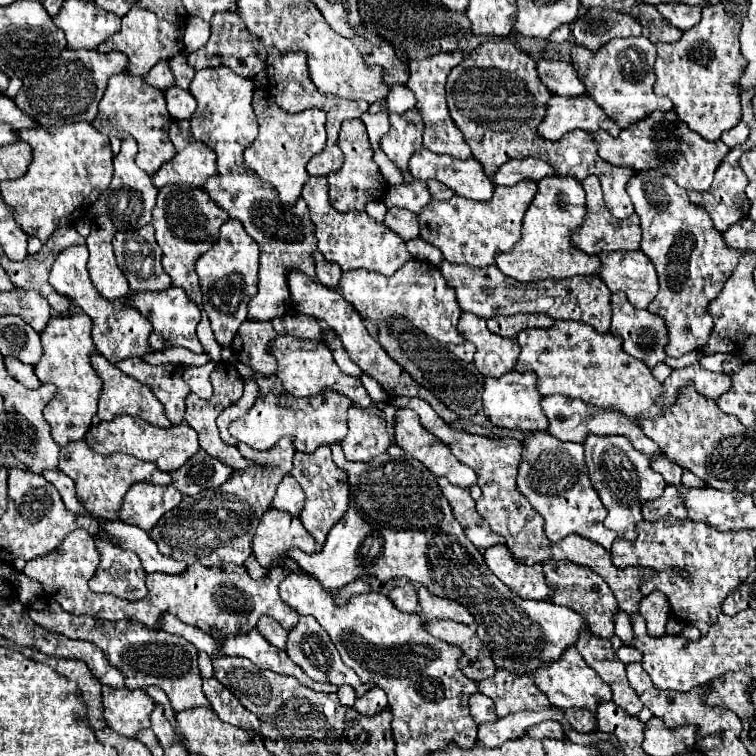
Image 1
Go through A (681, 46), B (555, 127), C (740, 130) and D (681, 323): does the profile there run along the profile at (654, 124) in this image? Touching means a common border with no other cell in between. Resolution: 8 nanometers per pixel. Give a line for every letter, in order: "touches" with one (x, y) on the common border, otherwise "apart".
A: touches (693, 129)
B: touches (608, 132)
C: touches (724, 143)
D: touches (664, 175)

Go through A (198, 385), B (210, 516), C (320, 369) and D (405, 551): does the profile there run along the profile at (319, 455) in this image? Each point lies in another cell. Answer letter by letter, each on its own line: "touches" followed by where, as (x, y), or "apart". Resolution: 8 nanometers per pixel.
A: apart
B: touches (292, 462)
C: apart
D: touches (348, 494)

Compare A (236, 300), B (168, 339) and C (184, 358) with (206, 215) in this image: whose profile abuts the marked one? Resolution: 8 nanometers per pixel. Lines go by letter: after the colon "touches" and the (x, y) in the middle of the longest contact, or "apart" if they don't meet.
A: touches (202, 290)
B: touches (199, 313)
C: touches (208, 354)

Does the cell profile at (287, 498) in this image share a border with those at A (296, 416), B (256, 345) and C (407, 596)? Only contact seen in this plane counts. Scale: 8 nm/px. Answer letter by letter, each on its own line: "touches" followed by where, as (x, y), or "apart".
A: apart
B: apart
C: apart

